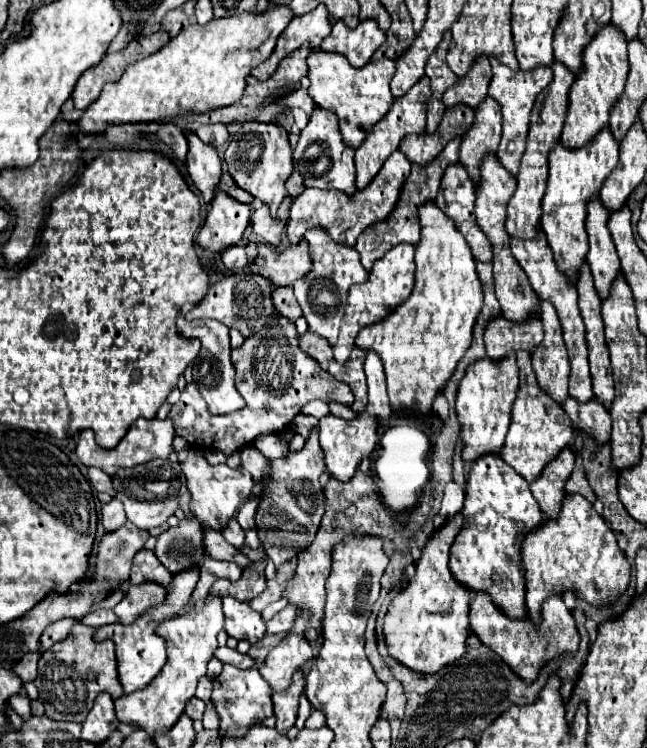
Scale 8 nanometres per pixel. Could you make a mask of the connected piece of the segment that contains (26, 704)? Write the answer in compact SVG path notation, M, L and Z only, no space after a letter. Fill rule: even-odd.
M13 695L9 698L9 704L24 721L31 716L30 699L27 695Z

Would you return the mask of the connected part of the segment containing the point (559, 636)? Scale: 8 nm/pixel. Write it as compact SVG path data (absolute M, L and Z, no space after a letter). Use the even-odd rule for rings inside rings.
M475 591L471 609L469 609L469 621L471 621L471 631L479 635L483 643L487 643L493 651L497 651L517 675L525 677L525 681L537 679L537 673L543 663L553 659L555 655L569 651L575 653L579 647L579 633L575 629L575 619L571 611L565 607L561 595L553 593L543 601L541 607L541 621L539 623L529 623L529 619L513 619L507 617L485 591Z

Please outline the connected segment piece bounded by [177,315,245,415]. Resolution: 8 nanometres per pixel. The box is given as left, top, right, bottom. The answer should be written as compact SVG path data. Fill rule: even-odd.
M183 315L177 317L177 327L187 337L201 339L203 347L207 349L207 355L199 355L193 361L193 383L197 385L199 393L207 401L209 411L213 415L225 415L225 413L243 409L245 407L245 399L235 389L235 367L233 367L231 357L229 357L229 351L231 351L231 347L229 347L229 327L225 327L223 323L219 323L215 319L203 319L203 321L193 323L193 321L187 321Z

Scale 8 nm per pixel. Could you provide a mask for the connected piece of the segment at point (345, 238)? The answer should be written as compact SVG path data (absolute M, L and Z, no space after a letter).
M395 149L393 155L389 155L389 159L383 163L381 171L373 177L373 181L365 189L355 191L353 195L347 195L347 193L337 191L337 189L305 187L305 191L301 195L297 195L293 199L293 205L291 205L291 215L289 215L289 223L287 223L289 241L299 243L303 233L309 227L321 225L331 233L331 237L337 243L355 245L357 235L361 235L361 231L365 227L369 227L381 219L387 219L389 211L393 211L393 207L397 203L397 195L401 191L401 183L407 179L409 169L411 169L411 163L405 157L405 153L401 149Z

